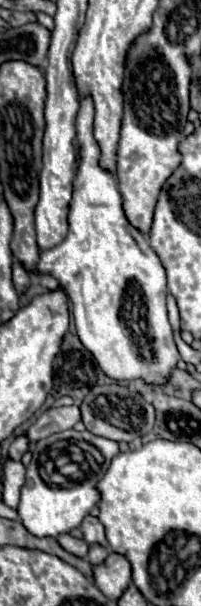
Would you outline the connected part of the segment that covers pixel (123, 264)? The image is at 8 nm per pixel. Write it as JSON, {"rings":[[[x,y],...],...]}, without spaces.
{"rings":[[[84,99],[76,117],[80,165],[74,177],[68,237],[56,249],[42,251],[34,271],[56,277],[68,291],[78,337],[106,377],[142,379],[152,387],[162,387],[180,361],[166,311],[166,271],[148,237],[124,217],[116,177],[98,165],[100,149],[92,137],[92,119],[92,101]]]}

